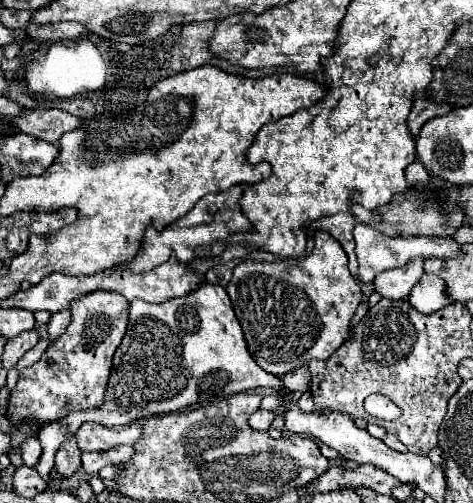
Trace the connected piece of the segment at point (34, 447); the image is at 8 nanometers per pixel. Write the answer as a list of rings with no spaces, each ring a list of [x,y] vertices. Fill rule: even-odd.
[[[32,437],[32,439],[26,439],[26,443],[20,445],[20,451],[22,451],[24,465],[34,467],[38,463],[38,457],[42,453],[42,447],[40,447],[40,441],[36,437]]]

